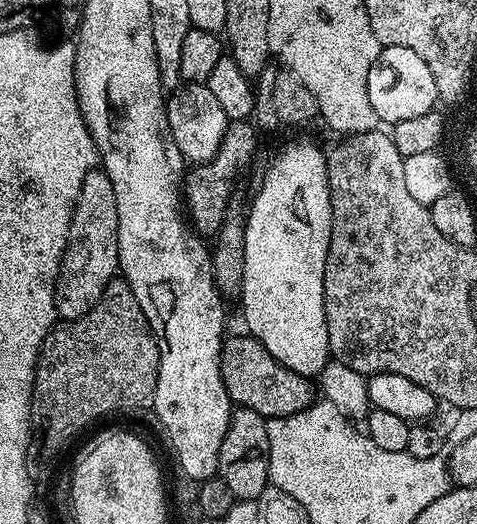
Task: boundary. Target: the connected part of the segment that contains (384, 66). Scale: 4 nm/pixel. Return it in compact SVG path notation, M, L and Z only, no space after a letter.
M383 47L368 73L368 101L372 101L372 109L376 109L376 117L383 124L393 125L407 117L420 117L420 113L435 110L439 102L436 80L428 65L412 49Z

